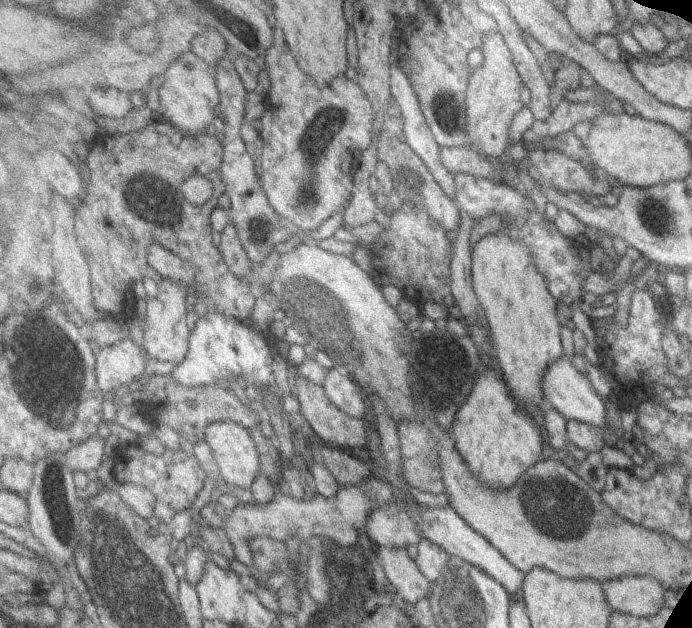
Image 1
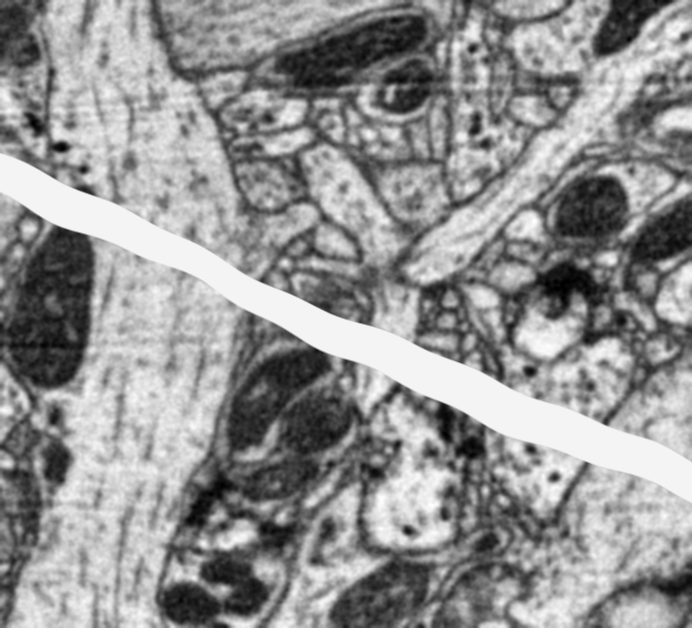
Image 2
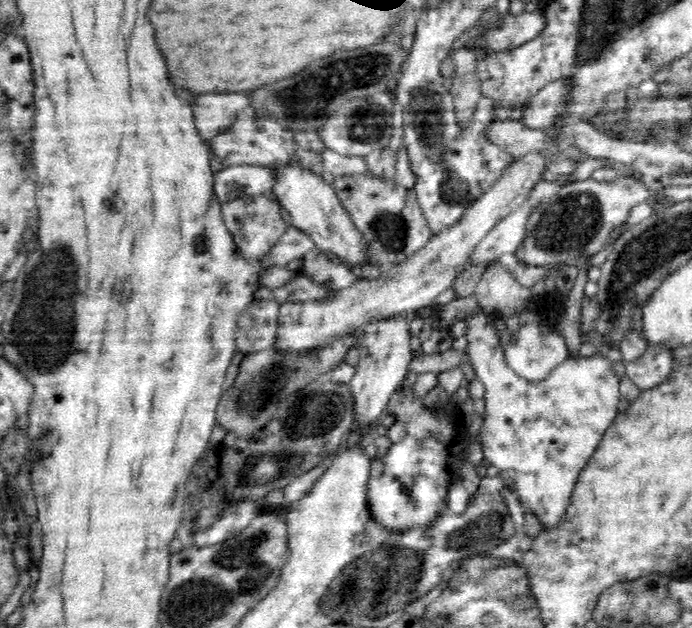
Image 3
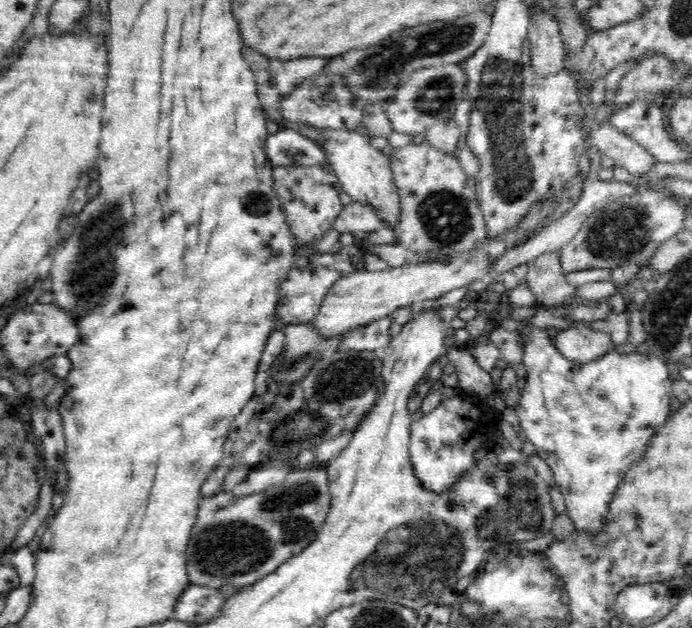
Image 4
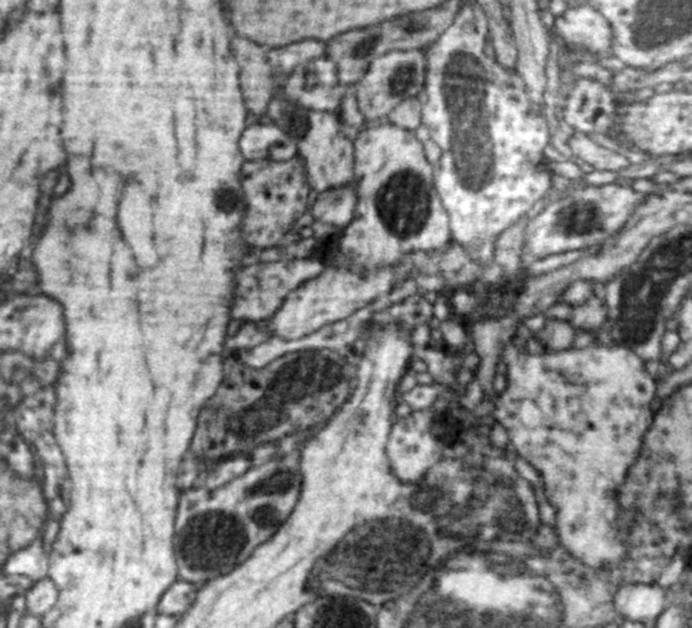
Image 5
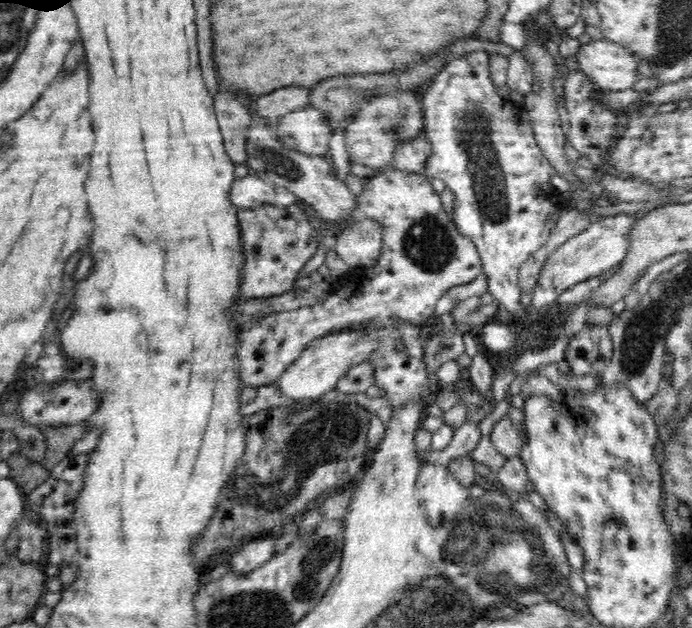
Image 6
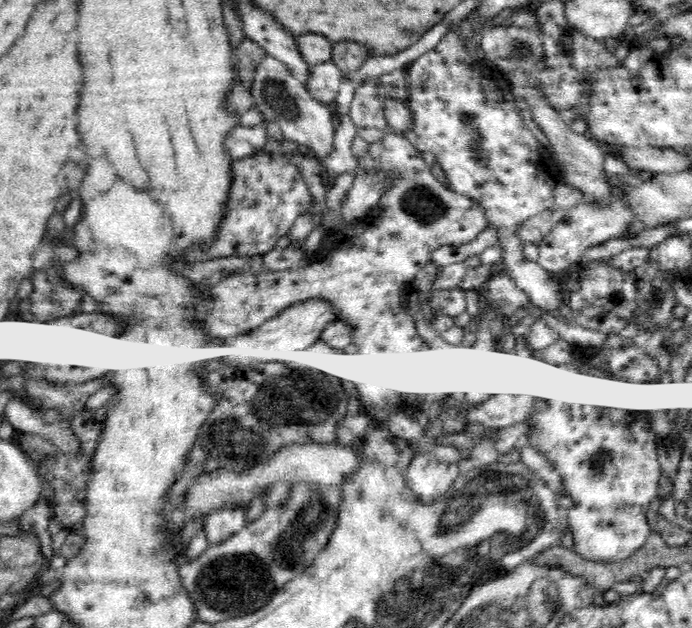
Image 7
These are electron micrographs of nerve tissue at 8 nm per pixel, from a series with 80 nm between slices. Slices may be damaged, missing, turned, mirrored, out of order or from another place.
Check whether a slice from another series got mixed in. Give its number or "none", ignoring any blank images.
1

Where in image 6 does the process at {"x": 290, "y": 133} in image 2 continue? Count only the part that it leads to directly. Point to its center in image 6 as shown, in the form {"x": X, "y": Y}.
{"x": 249, "y": 191}

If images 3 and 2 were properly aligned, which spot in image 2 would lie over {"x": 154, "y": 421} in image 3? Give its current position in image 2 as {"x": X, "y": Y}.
{"x": 157, "y": 426}

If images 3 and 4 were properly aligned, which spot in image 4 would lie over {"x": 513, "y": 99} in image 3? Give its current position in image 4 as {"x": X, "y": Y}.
{"x": 590, "y": 83}

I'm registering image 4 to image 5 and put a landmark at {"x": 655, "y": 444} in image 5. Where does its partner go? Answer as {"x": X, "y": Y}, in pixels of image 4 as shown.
{"x": 669, "y": 446}

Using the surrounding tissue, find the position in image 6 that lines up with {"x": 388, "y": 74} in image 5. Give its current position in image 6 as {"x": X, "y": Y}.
{"x": 384, "y": 123}

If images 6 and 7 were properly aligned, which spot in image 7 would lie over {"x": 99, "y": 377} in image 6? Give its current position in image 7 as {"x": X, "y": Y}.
{"x": 93, "y": 315}

